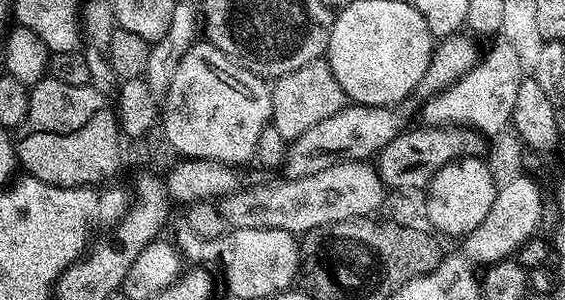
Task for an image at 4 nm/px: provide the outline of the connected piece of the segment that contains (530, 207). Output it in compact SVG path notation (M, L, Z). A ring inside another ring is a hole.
M511 178L495 191L493 208L485 215L485 220L473 228L473 232L462 239L467 250L475 250L475 258L482 264L501 262L512 257L511 254L522 242L531 238L531 233L543 218L543 194L531 178Z

